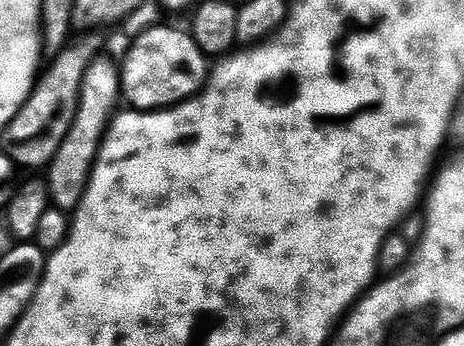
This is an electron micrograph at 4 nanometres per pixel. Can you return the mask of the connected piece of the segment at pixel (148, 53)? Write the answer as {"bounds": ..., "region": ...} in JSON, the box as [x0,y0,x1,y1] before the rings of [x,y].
{"bounds":[120,24,210,112],"region":[[[159,24],[144,31],[130,46],[132,47],[129,48],[128,55],[124,58],[124,66],[122,62],[120,70],[122,94],[126,102],[128,98],[127,105],[129,107],[141,112],[157,112],[165,108],[172,108],[177,104],[186,103],[204,90],[210,77],[210,62],[198,48],[198,44],[192,39],[191,33],[187,29],[175,30],[172,26]]]}

